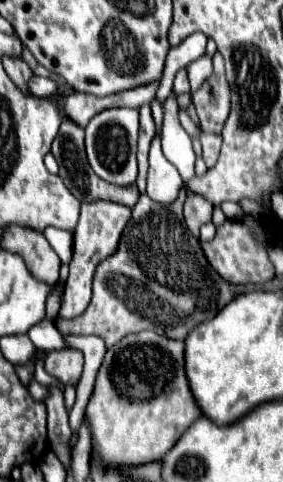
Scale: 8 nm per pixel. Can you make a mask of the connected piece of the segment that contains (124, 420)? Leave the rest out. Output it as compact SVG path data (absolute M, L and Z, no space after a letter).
M153 330L125 336L115 348L109 348L99 368L93 394L87 404L87 418L91 426L91 454L99 466L135 466L161 460L183 432L201 416L201 410L191 394L185 374L185 342L155 334Z

